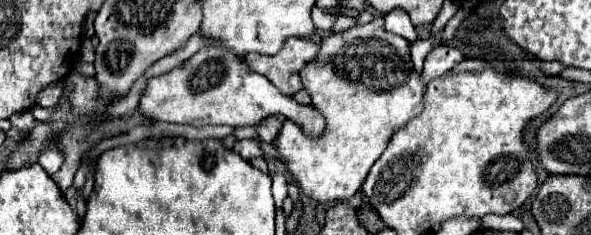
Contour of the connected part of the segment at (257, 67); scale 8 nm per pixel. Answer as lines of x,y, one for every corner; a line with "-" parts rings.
289,38
277,54
247,54
243,56
243,62
251,72
265,76
273,86
277,86
279,92
283,92
285,96
293,96
303,88
299,70
317,56
317,50
317,44
307,38

